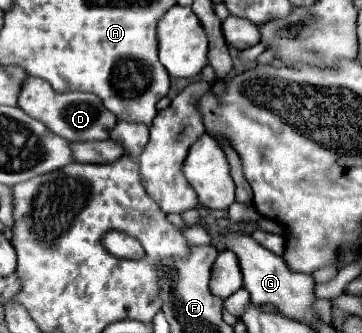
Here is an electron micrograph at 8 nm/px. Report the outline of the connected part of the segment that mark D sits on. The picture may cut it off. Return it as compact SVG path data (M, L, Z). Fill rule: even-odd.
M27 76L21 94L19 94L19 106L31 114L33 118L45 122L49 130L53 130L57 136L79 142L79 140L109 140L109 132L117 124L115 114L111 114L99 96L93 96L91 92L53 92L53 88L35 76Z

